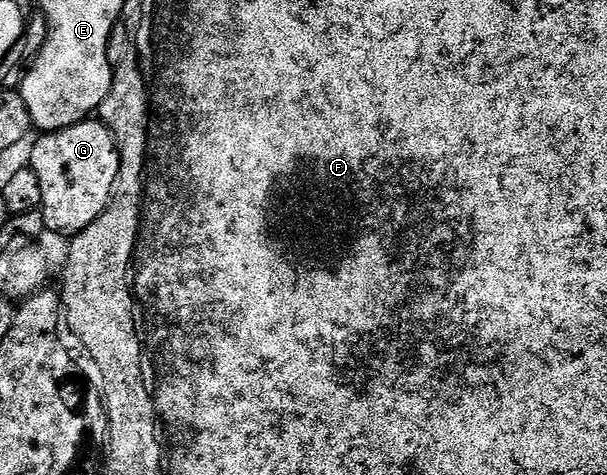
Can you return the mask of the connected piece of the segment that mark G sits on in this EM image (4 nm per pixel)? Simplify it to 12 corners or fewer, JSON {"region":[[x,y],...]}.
{"region":[[89,118],[45,132],[30,167],[49,231],[71,238],[118,202],[120,150]]}

